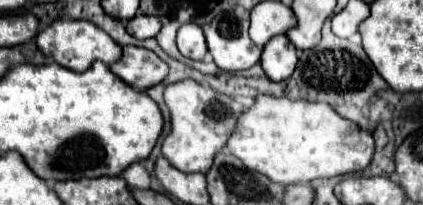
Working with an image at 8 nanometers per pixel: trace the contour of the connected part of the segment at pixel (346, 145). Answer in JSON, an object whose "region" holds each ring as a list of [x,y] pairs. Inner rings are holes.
{"region":[[[261,94],[237,118],[225,150],[237,156],[245,168],[287,186],[363,170],[373,158],[373,136],[355,122],[341,118],[327,104]]]}

